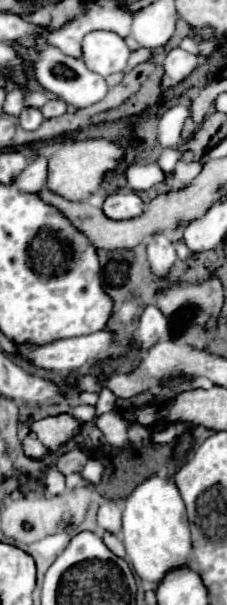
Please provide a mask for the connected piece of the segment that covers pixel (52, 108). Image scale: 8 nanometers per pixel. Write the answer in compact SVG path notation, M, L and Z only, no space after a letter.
M56 98L56 100L52 100L52 103L47 103L43 106L41 112L45 119L62 116L66 112L66 102L60 100L60 98Z

